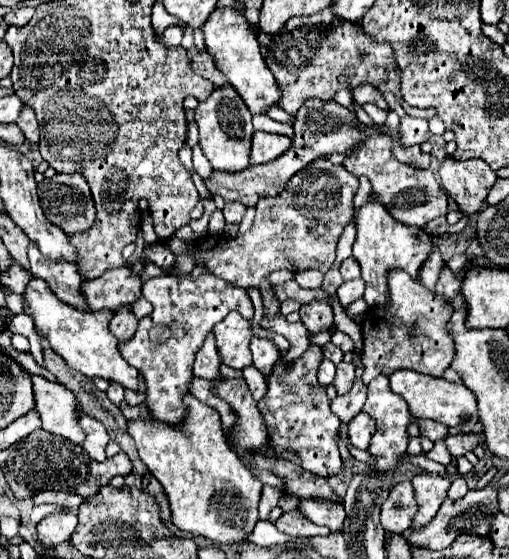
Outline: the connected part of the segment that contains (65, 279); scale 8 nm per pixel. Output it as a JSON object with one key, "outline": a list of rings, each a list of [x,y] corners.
{"outline":[[[35,244],[29,246],[29,260],[31,260],[31,274],[35,278],[45,280],[47,286],[53,290],[53,294],[59,296],[59,300],[67,302],[77,310],[89,310],[87,300],[81,296],[83,276],[79,274],[75,264],[55,264],[51,260],[45,260],[45,256],[37,252]]]}

